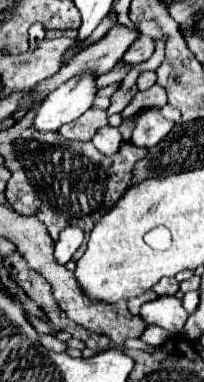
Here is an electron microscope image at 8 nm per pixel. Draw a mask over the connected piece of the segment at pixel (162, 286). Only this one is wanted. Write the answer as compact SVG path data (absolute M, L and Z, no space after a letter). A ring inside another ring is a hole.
M165 277L165 279L161 279L161 281L153 287L153 291L155 291L157 295L175 295L175 293L177 293L177 281Z

